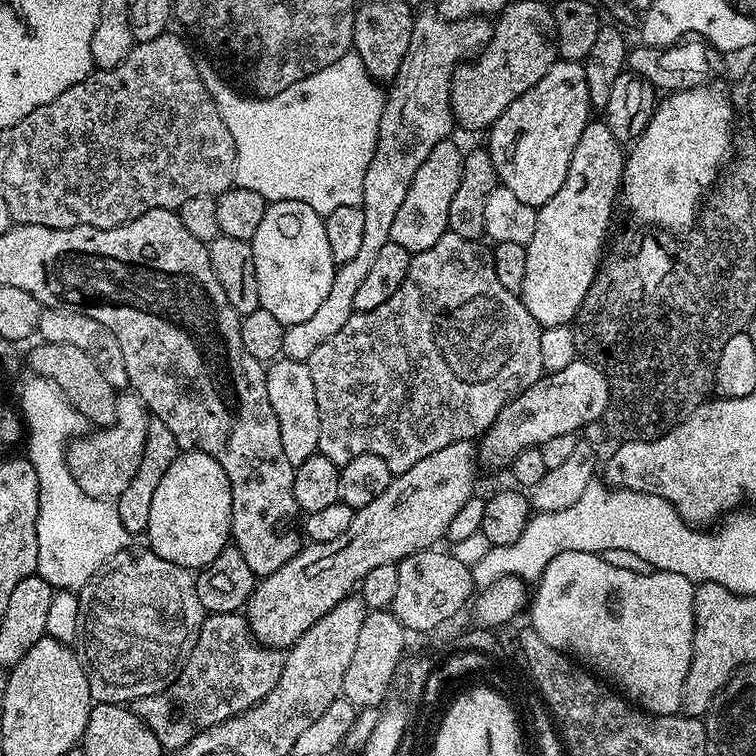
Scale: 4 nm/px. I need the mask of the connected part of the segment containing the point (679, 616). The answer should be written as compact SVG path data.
M559 552L554 558L550 558L550 562L545 566L543 574L540 575L539 580L535 581L534 591L530 596L530 608L532 604L532 620L530 620L530 627L538 634L538 638L542 638L542 642L546 642L546 646L554 646L554 650L564 653L565 656L579 662L585 669L591 670L597 677L603 678L613 689L619 690L635 707L645 711L651 712L653 716L675 716L681 711L680 703L682 702L682 690L686 686L686 674L690 674L690 658L694 654L694 594L696 589L693 581L687 580L682 574L674 574L673 572L658 572L654 571L650 574L636 574L634 570L622 570L616 566L603 560L600 554L595 552Z

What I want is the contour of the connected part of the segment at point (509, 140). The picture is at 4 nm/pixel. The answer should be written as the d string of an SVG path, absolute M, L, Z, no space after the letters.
M557 59L550 70L526 94L522 94L502 115L487 129L486 147L492 165L496 171L496 179L506 190L511 190L526 206L537 210L550 202L558 190L562 190L562 182L566 182L566 170L570 166L570 158L574 154L574 146L578 146L578 138L582 138L582 130L586 130L590 119L588 87L586 86L586 70L578 60Z

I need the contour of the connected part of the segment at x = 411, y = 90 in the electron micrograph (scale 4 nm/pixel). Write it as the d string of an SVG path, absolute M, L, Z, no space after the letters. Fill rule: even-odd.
M436 16L415 17L410 47L406 50L406 58L402 58L402 66L398 66L398 74L391 80L386 92L382 122L378 122L378 138L374 146L374 154L370 158L370 166L366 166L364 179L363 209L366 214L362 243L357 256L350 262L339 265L334 274L334 286L330 286L330 294L322 301L322 306L306 322L289 324L285 327L282 338L282 353L289 360L307 361L326 338L338 334L342 326L356 311L354 294L360 283L366 278L370 266L378 258L382 246L392 239L390 226L394 226L394 217L398 214L402 201L406 199L406 190L410 190L410 182L414 174L418 174L418 166L426 162L426 154L438 146L438 142L449 139L453 135L452 119L452 75L457 67L471 61L481 50L487 48L492 37L493 21L488 18L467 18L468 20L439 20Z

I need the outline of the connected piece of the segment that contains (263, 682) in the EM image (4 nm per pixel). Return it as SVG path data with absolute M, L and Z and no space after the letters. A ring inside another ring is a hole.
M214 612L205 615L202 630L198 630L198 642L194 642L194 650L190 650L190 658L186 658L186 666L178 674L178 678L166 690L158 694L150 694L146 698L132 701L132 713L150 730L154 730L154 738L158 738L161 749L186 746L194 734L214 726L218 722L226 722L246 710L250 710L274 686L278 686L278 678L282 678L285 653L279 648L268 648L259 644L253 637L247 619L240 612Z

